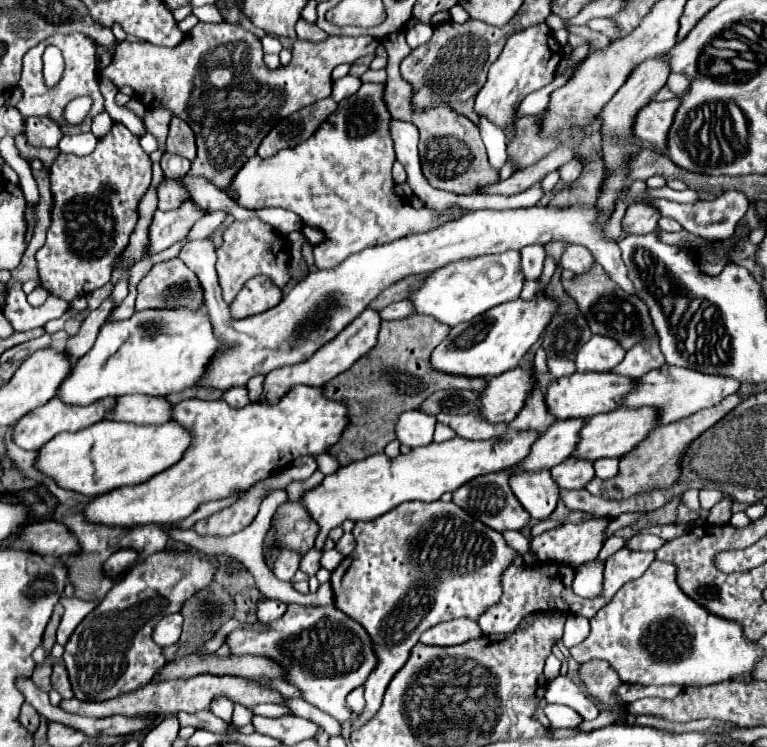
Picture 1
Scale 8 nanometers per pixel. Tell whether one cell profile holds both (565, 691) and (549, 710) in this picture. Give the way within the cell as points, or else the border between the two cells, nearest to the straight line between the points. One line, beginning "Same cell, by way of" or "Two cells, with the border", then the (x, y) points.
Two cells, with the border (545, 704), (567, 705), (570, 709), (574, 709), (583, 720)

